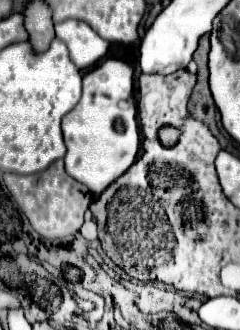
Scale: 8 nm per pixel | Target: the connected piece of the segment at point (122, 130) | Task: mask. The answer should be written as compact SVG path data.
M128 84L128 92L112 102L78 102L76 108L62 118L62 134L68 148L64 156L66 172L84 184L94 196L100 196L134 164L140 148L134 84Z

